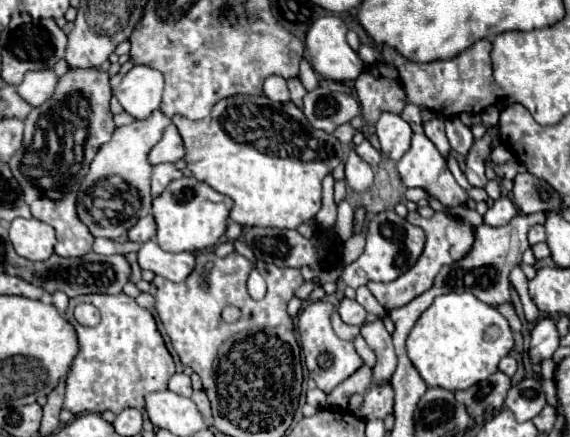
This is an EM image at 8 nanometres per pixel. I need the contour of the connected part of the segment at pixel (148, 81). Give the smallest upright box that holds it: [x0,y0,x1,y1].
[116,65,164,119]

